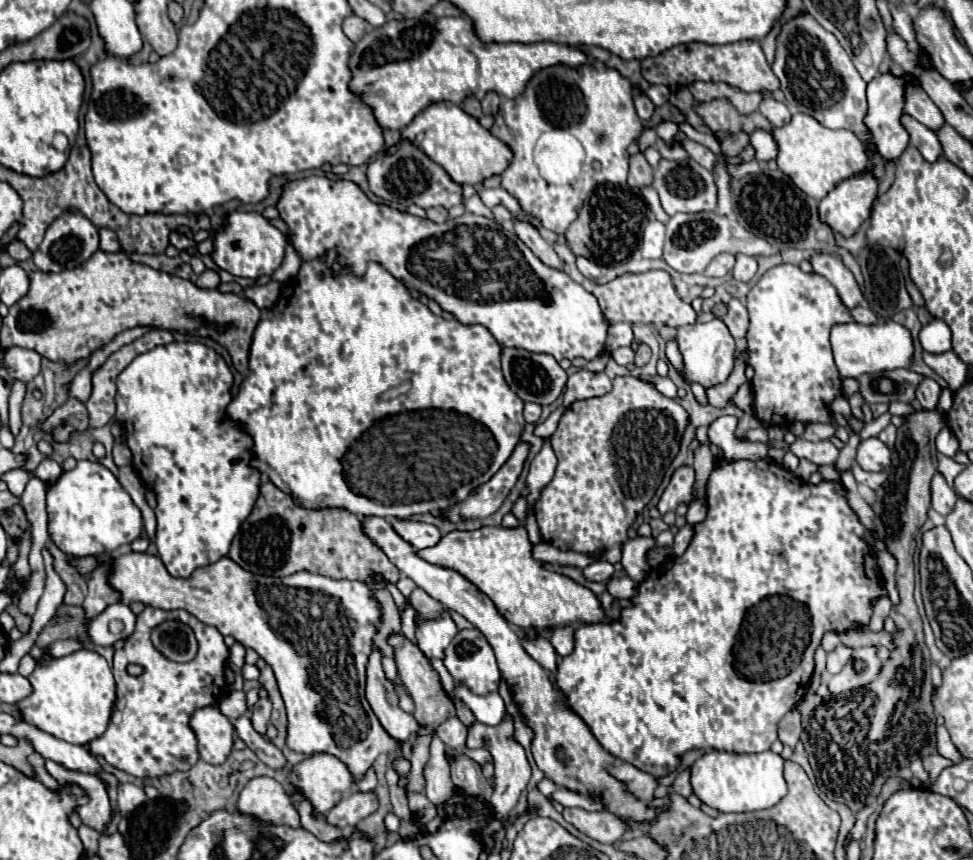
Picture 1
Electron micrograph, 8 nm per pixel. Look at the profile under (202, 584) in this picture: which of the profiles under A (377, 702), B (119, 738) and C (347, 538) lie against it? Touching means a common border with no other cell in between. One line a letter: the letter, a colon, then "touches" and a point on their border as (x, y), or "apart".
A: touches (365, 679)
B: touches (190, 614)
C: touches (298, 572)

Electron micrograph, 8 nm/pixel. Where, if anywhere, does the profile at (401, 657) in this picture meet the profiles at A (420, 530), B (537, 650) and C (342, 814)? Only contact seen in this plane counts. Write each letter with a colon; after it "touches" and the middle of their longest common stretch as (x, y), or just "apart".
A: apart
B: apart
C: apart

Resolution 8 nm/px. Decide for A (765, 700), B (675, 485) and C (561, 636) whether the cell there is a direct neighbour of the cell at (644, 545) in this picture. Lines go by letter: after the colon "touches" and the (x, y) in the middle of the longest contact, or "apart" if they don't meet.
A: touches (645, 576)
B: apart
C: apart

